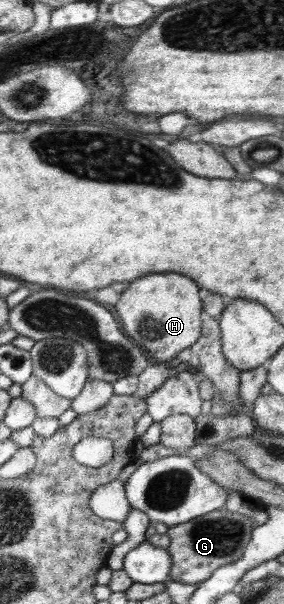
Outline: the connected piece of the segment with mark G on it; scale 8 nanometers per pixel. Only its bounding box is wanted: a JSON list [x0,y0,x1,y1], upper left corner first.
[166,509,253,585]

